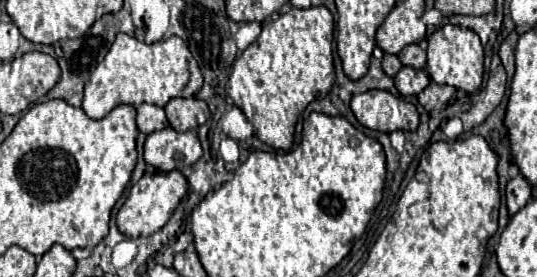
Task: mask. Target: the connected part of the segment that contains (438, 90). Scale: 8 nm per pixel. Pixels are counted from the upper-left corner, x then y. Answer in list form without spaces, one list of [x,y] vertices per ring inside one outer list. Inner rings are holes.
[[[431,82],[421,94],[417,94],[417,100],[427,112],[443,110],[447,106],[449,98],[453,96],[453,92],[455,92],[455,88],[451,88],[451,86],[439,86],[439,84]]]

